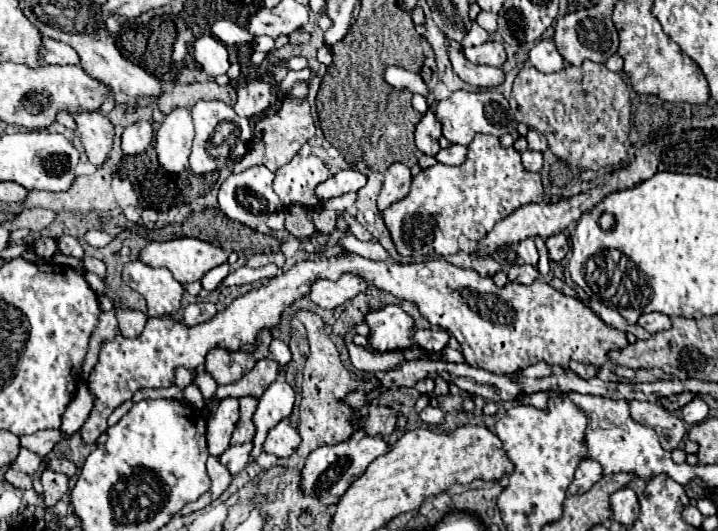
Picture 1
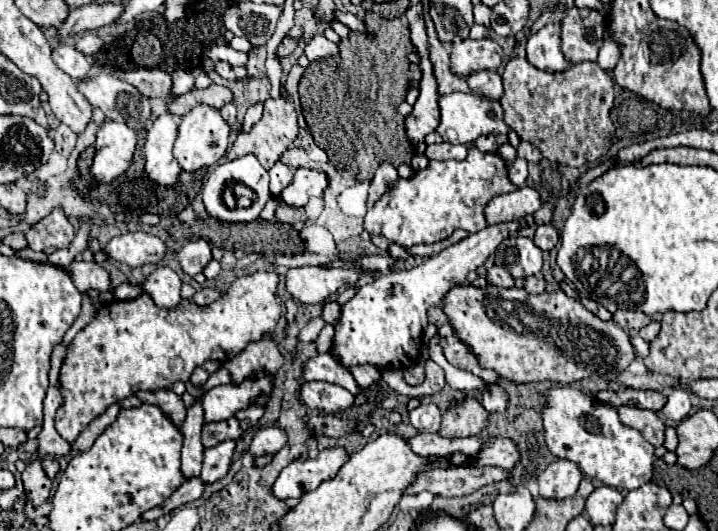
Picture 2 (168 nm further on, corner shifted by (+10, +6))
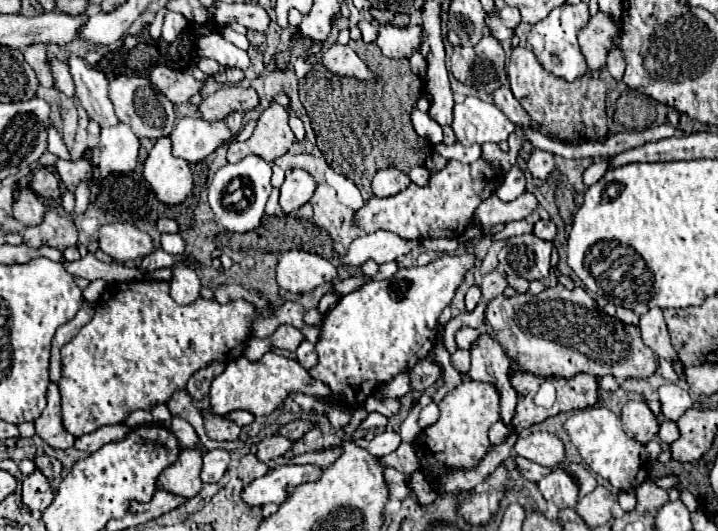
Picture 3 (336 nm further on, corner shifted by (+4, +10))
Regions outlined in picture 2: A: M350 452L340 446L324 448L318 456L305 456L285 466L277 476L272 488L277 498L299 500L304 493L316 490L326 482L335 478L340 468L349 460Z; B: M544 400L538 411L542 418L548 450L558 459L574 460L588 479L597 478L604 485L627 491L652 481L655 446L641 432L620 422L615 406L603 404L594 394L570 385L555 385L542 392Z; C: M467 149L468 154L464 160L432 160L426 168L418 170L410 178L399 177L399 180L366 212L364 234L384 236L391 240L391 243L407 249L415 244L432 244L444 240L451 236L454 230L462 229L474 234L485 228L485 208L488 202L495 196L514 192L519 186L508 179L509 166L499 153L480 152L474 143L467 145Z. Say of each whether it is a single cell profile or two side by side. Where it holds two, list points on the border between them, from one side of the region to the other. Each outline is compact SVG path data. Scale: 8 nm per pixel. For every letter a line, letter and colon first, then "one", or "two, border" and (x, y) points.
A: one
B: one
C: one

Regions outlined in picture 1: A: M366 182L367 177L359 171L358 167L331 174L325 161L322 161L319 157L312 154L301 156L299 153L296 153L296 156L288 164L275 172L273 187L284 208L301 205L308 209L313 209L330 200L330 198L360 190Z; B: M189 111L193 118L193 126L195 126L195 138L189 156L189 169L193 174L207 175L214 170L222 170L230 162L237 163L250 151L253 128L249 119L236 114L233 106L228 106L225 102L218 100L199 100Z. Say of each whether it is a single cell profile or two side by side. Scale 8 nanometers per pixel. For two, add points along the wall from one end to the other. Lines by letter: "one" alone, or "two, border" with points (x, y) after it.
A: two, border (331, 174), (314, 188), (314, 195), (323, 201)
B: one

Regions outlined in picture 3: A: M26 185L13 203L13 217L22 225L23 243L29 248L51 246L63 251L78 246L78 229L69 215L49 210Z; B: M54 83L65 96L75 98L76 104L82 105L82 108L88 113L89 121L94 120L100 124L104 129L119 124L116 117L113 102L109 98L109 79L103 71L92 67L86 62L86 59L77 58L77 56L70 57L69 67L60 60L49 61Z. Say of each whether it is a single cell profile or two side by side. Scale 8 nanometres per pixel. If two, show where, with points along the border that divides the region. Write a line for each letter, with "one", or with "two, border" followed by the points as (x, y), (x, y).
A: two, border (48, 209), (39, 223), (23, 228)
B: two, border (69, 67), (68, 71), (73, 80), (75, 97)

